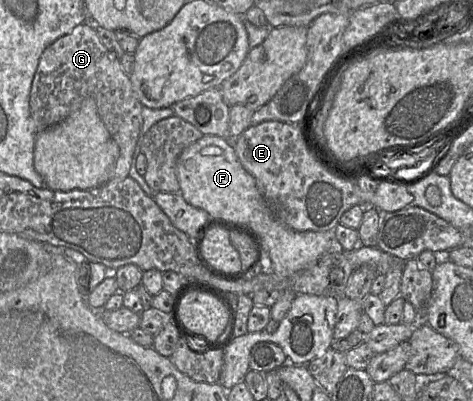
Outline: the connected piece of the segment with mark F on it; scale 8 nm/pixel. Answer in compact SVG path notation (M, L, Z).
M203 135L179 155L176 174L179 193L188 204L206 211L210 216L243 222L254 229L266 253L267 268L277 274L291 276L315 263L325 253L343 251L334 230L298 232L281 223L259 191L254 177L241 165L231 141Z

